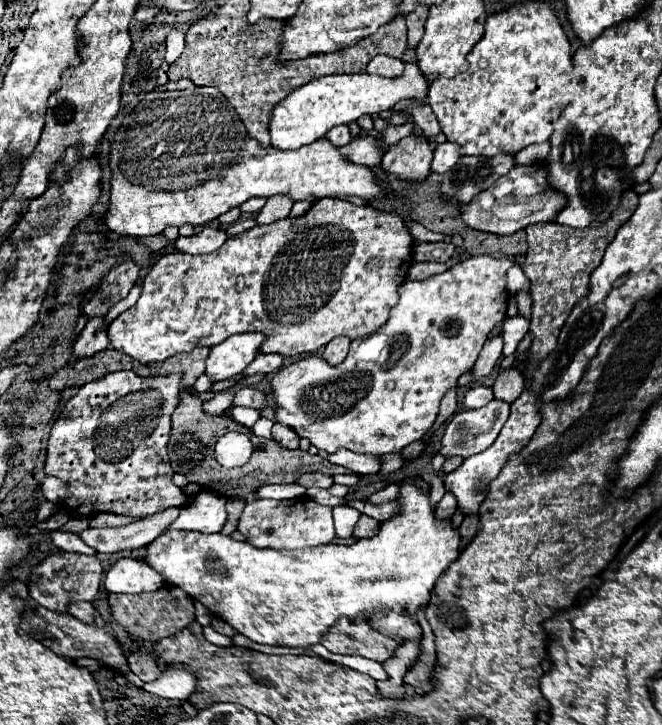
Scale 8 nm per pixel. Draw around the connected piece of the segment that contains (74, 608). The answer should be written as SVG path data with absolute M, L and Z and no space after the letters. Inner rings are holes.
M79 602L79 604L71 604L71 608L67 608L67 610L69 610L71 616L75 616L77 620L81 620L85 624L93 624L93 620L95 620L95 608L93 608L93 604Z

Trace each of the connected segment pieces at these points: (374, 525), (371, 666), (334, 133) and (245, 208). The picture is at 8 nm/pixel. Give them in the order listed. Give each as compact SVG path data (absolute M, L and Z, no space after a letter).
M361 516L361 520L355 526L353 536L357 536L357 538L371 538L377 532L379 532L379 522L373 520L373 518L369 518L369 516Z
M343 656L343 666L349 666L349 668L353 668L353 670L357 670L357 672L363 672L363 674L375 678L375 680L387 680L387 678L389 678L381 664L371 662L371 660L365 660L365 658Z
M335 126L335 128L327 134L327 140L329 140L333 146L345 146L345 144L351 140L349 128L347 128L347 126Z
M255 196L255 198L249 198L247 202L243 202L239 208L241 208L241 212L253 214L253 212L259 212L259 210L265 206L265 202L267 202L267 198L263 198L263 196Z

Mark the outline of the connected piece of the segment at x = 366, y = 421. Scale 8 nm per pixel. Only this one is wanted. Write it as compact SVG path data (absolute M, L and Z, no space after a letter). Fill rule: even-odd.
M471 256L427 280L405 280L399 286L399 304L391 308L389 320L371 336L355 338L341 364L331 366L325 364L321 356L309 356L283 366L273 376L271 392L275 396L275 420L329 454L347 448L359 454L383 456L401 452L411 442L421 440L433 426L445 392L457 388L459 376L473 368L487 334L505 318L509 300L505 280L511 266L513 262L507 258L495 260L491 256Z

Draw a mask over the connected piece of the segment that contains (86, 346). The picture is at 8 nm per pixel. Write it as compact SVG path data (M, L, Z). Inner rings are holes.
M93 318L87 322L83 332L77 336L73 344L73 356L75 358L91 358L95 352L101 352L109 346L107 332L103 328L103 318Z

